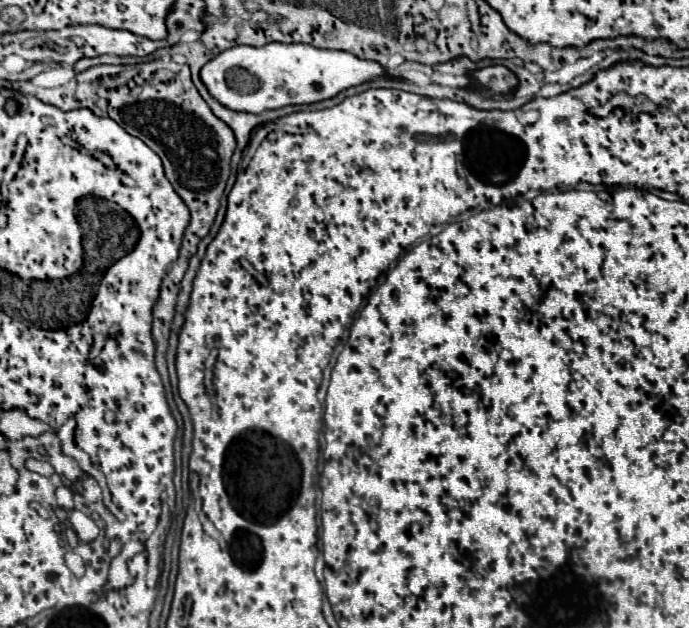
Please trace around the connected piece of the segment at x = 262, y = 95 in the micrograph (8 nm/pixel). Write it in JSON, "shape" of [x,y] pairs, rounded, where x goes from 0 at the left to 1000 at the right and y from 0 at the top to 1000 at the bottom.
{"shape":[[[393,67],[379,76],[341,73],[338,80],[327,80],[315,86],[309,99],[300,99],[289,121],[303,150],[327,172],[376,182],[419,166],[451,166],[483,156],[507,137],[559,121],[559,111],[547,99],[524,96],[492,80],[466,80],[448,70]]]}

